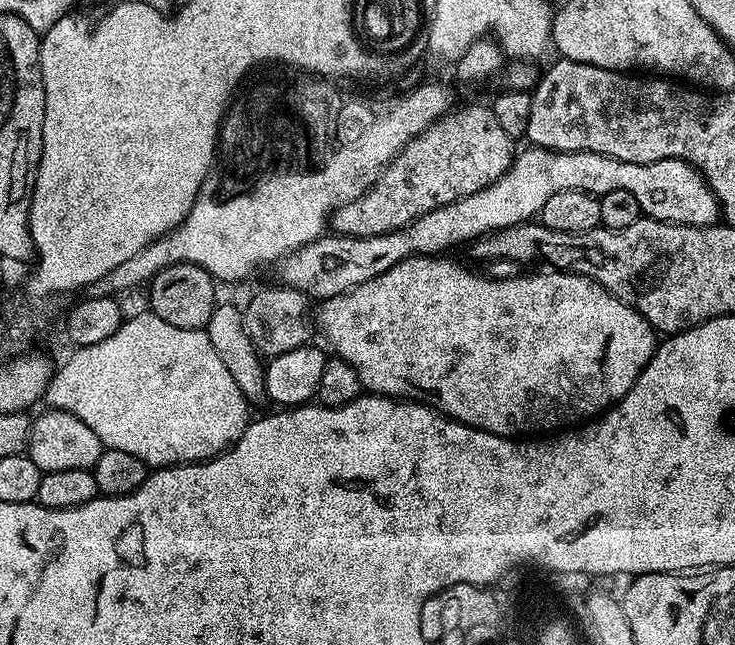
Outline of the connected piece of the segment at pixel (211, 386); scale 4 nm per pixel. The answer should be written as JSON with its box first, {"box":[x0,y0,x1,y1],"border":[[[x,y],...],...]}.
{"box":[46,310,250,469],"border":[[[140,310],[137,316],[132,316],[123,321],[114,334],[108,338],[102,338],[100,342],[94,342],[85,348],[77,347],[76,352],[64,365],[57,367],[53,371],[51,380],[48,381],[46,400],[55,409],[61,409],[76,415],[86,424],[101,440],[104,448],[122,450],[125,454],[132,454],[138,458],[149,469],[171,468],[173,464],[195,464],[211,460],[212,457],[227,452],[236,440],[244,432],[250,423],[250,405],[242,390],[238,390],[238,382],[234,382],[234,377],[230,375],[230,370],[226,370],[226,365],[222,363],[222,358],[218,358],[218,350],[214,350],[214,345],[210,343],[207,331],[195,328],[194,330],[182,330],[182,326],[170,326],[170,322],[162,322],[150,310]]]}

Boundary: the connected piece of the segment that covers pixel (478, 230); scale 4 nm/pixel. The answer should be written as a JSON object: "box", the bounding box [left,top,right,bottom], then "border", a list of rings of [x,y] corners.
{"box":[342,146,718,272],"border":[[[528,146],[521,156],[519,153],[513,159],[508,172],[499,176],[490,186],[469,196],[463,196],[454,204],[430,210],[401,228],[378,234],[374,240],[344,240],[342,258],[354,260],[354,262],[378,260],[378,268],[385,272],[390,266],[410,256],[444,254],[449,251],[447,248],[452,248],[455,244],[464,244],[467,240],[474,239],[475,236],[483,237],[485,234],[513,228],[516,224],[531,221],[542,210],[542,206],[546,206],[547,200],[553,194],[575,188],[579,192],[591,192],[597,198],[605,196],[610,190],[626,190],[628,193],[634,194],[634,198],[638,198],[640,211],[649,220],[661,220],[667,224],[715,224],[718,220],[716,196],[709,191],[708,184],[705,183],[703,177],[684,160],[659,160],[639,164],[638,162],[622,162],[618,158],[610,158],[606,154],[597,152],[560,152],[555,148]]]}

